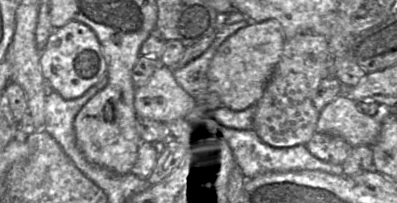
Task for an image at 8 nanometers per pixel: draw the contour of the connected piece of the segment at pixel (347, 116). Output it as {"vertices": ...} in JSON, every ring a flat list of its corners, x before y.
{"vertices":[[339,95,332,102,327,104,321,111,318,118,316,132,339,136,347,141,353,147,372,146,381,129,379,117,368,116,358,107,357,102,350,99,347,95]]}

